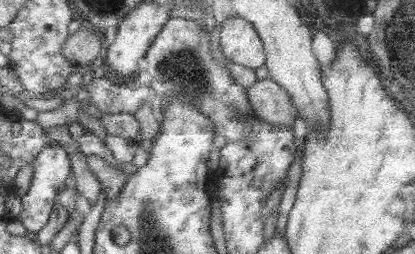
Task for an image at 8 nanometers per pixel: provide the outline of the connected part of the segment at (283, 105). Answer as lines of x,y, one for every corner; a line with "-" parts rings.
257,81
249,88
249,92
258,116
272,125
293,127
297,111
291,103
290,95
274,81

